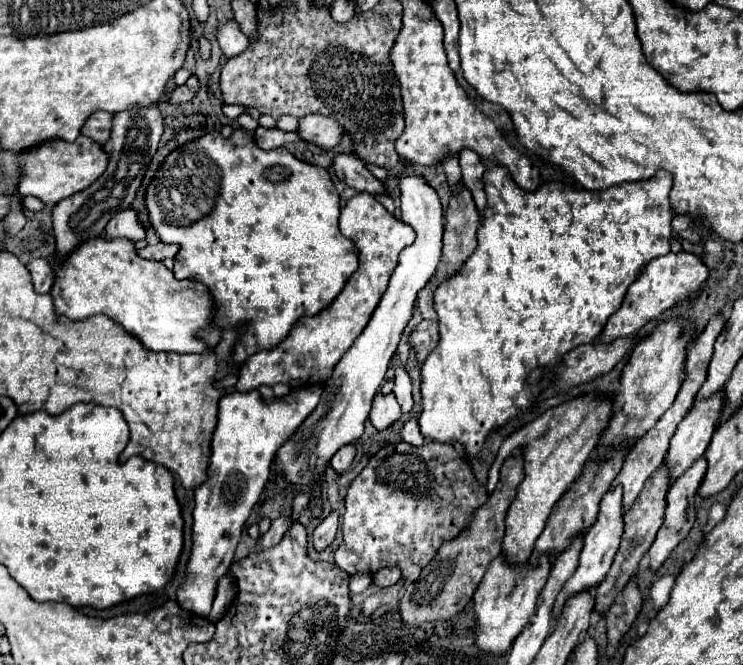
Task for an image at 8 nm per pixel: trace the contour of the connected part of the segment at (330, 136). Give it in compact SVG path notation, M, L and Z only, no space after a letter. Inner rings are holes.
M312 114L312 116L304 116L300 120L300 126L298 126L296 134L302 140L314 142L314 144L324 146L324 148L332 148L342 138L342 128L332 118Z

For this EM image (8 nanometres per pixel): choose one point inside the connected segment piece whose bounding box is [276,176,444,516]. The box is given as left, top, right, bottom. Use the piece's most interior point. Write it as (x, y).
(339, 418)

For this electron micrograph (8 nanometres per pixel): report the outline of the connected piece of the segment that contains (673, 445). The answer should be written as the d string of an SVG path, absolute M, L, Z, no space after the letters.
M716 392L712 398L696 404L678 424L678 430L670 440L670 448L664 460L664 466L670 474L670 484L678 480L698 458L704 456L716 430L720 408L722 396L720 392Z

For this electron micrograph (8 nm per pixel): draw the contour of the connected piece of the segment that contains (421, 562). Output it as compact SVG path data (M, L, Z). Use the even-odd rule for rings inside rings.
M406 442L388 444L380 448L368 462L368 466L352 480L344 498L346 512L342 516L344 540L336 550L336 566L348 574L376 574L382 568L398 568L402 578L416 580L422 568L436 556L444 542L456 538L468 522L472 522L476 510L488 502L488 492L480 486L472 474L470 464L460 458L454 446L426 442L424 446L410 446ZM410 472L410 482L402 482L402 474Z

